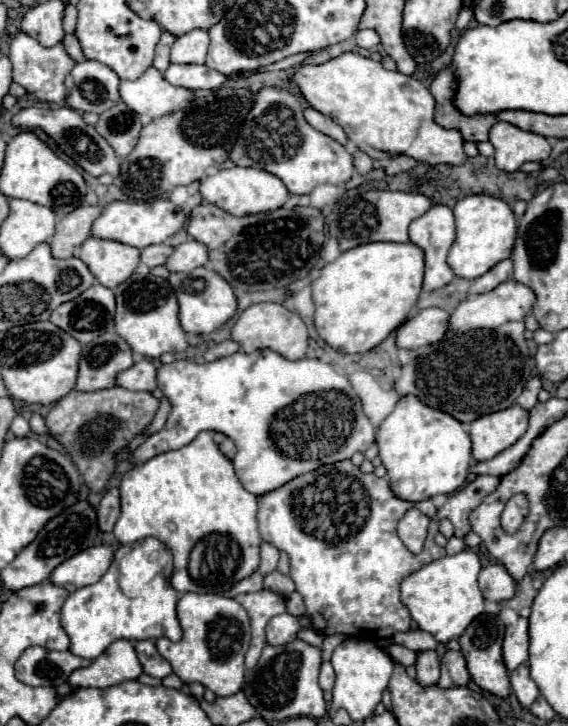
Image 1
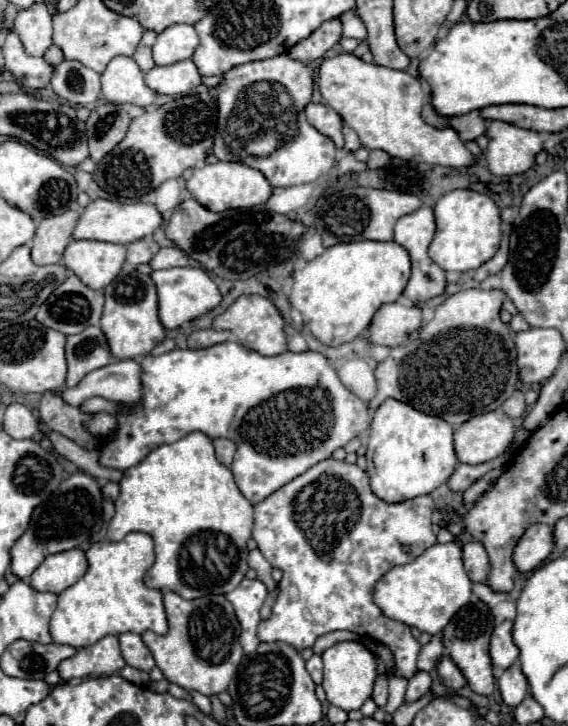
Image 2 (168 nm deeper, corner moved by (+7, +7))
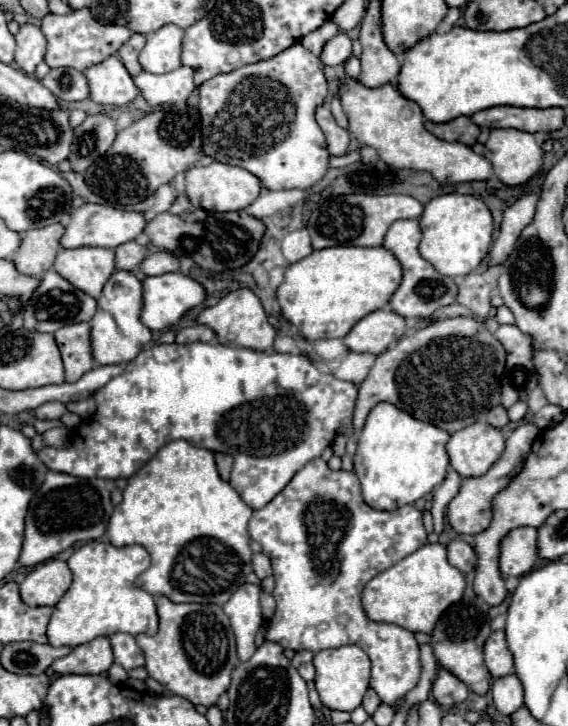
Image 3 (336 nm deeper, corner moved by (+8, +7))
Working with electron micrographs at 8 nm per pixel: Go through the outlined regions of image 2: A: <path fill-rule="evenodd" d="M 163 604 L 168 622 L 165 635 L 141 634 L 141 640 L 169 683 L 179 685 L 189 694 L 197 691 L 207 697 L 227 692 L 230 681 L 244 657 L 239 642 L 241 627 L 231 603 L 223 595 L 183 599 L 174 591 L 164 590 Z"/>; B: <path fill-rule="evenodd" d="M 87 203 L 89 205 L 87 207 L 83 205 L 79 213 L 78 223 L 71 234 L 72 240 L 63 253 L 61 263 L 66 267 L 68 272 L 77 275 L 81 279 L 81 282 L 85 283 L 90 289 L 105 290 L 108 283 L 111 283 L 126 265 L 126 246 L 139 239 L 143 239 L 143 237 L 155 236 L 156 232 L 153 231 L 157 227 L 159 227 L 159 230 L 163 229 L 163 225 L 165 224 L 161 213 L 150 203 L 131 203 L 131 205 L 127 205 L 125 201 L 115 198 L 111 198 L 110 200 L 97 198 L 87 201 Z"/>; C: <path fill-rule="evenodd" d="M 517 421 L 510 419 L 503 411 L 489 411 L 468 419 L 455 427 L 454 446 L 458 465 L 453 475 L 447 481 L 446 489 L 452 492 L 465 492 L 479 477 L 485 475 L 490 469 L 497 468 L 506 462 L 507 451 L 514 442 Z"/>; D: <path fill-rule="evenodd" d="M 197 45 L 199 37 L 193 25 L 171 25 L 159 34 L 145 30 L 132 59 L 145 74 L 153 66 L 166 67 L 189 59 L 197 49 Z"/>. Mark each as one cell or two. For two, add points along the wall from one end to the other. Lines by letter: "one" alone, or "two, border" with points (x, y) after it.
A: one
B: two, border (72, 240), (103, 240), (126, 245)
C: two, border (506, 453), (501, 453), (493, 460), (478, 464), (466, 464), (463, 462), (458, 464)
D: two, border (157, 34), (151, 46), (152, 61), (155, 65)

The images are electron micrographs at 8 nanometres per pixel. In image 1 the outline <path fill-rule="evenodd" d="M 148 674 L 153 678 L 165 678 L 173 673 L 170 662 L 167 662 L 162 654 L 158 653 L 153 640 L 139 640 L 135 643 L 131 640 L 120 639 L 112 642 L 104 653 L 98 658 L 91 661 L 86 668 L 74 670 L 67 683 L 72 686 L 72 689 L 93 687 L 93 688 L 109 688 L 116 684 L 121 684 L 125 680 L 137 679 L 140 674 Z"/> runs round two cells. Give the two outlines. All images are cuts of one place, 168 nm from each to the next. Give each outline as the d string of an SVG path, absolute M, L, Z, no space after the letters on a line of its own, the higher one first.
M120 639L112 642L89 666L74 670L67 683L72 689L109 688L125 680L137 679L140 674L143 674L143 668L134 643L131 640Z
M139 640L134 643L136 654L140 665L143 668L143 673L153 678L165 678L173 673L170 662L167 662L162 654L158 653L153 640Z

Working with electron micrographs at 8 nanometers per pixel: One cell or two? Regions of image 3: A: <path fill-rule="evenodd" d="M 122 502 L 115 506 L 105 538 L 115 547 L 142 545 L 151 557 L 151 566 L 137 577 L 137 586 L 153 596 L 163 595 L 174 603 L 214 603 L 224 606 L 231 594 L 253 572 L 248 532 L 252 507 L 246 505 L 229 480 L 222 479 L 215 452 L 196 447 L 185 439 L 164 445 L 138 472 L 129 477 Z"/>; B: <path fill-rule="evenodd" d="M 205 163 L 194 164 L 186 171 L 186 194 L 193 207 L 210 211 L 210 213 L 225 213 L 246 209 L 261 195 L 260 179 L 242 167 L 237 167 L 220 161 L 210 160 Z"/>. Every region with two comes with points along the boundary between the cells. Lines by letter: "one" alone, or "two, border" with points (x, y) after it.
A: one
B: one

